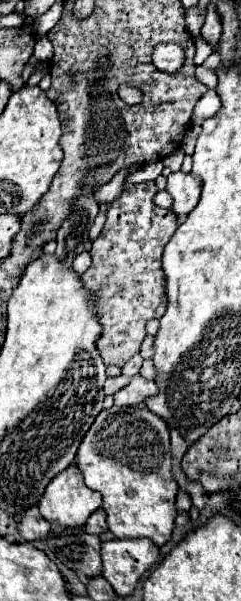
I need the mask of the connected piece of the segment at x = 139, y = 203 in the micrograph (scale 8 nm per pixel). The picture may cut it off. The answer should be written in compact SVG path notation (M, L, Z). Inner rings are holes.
M138 183L112 201L104 229L92 241L92 265L80 277L84 289L96 297L94 307L102 325L96 347L106 365L122 367L138 353L140 343L146 337L146 321L164 315L162 251L178 229L178 221L168 209L158 209L152 203L154 193L156 187L152 183Z

